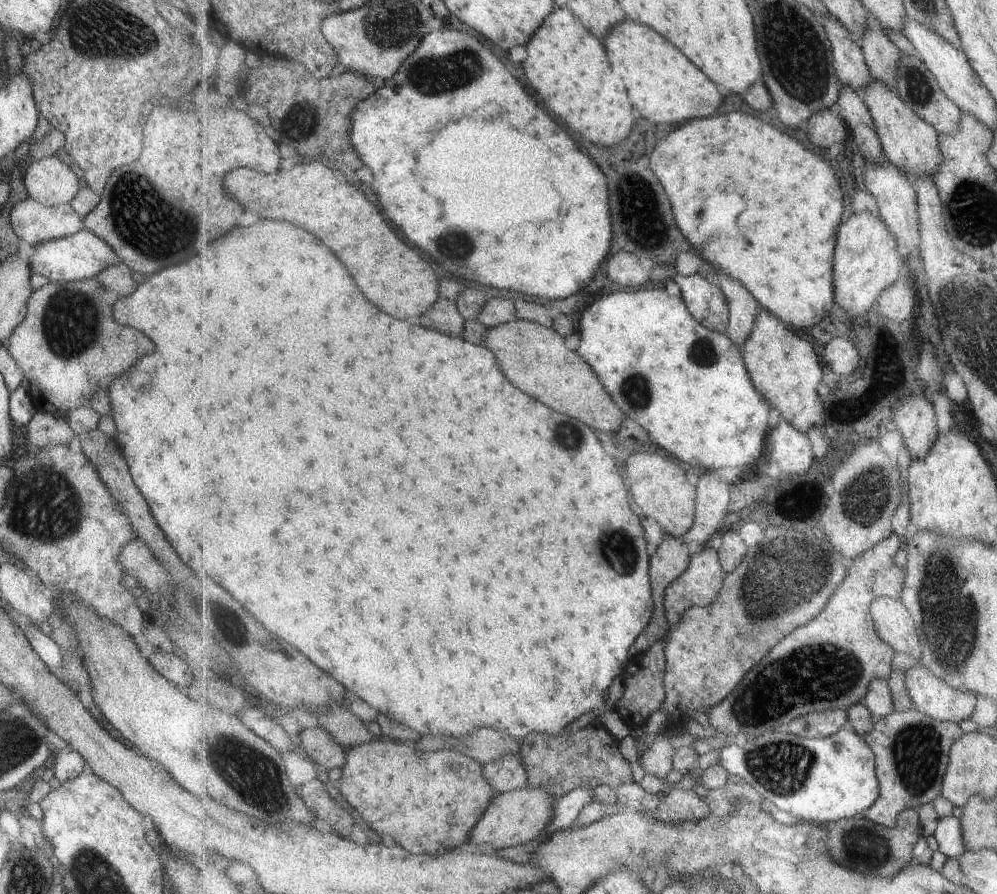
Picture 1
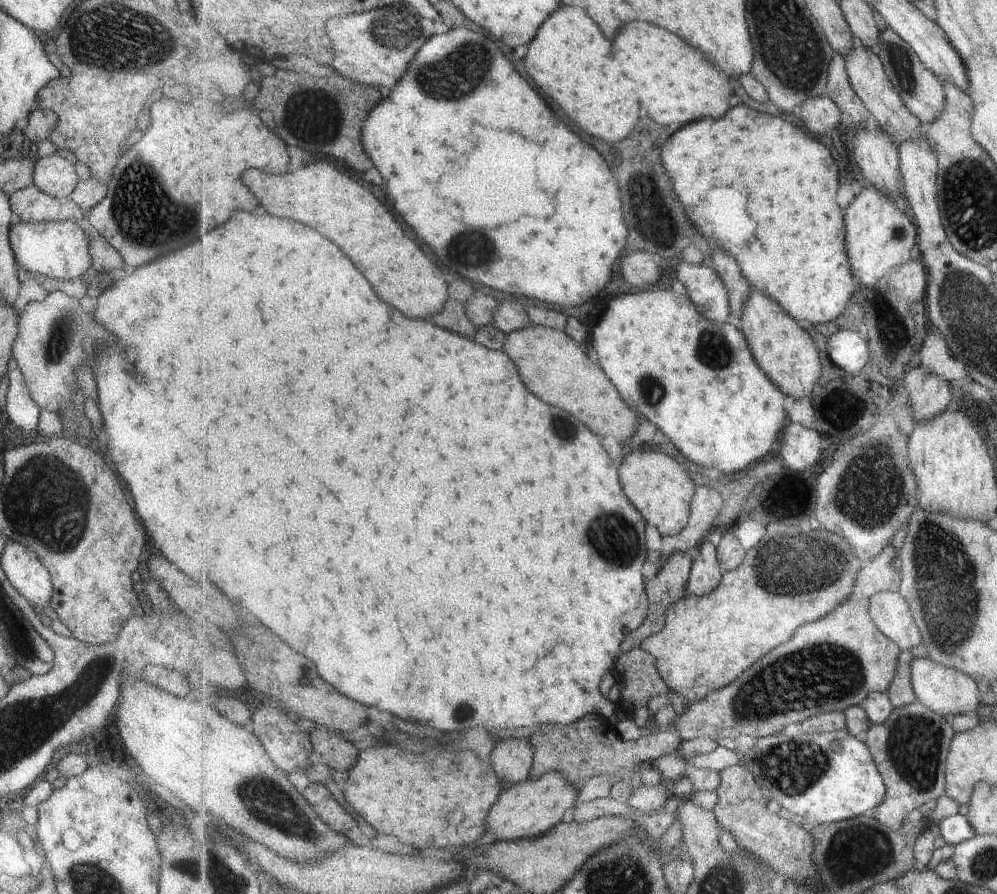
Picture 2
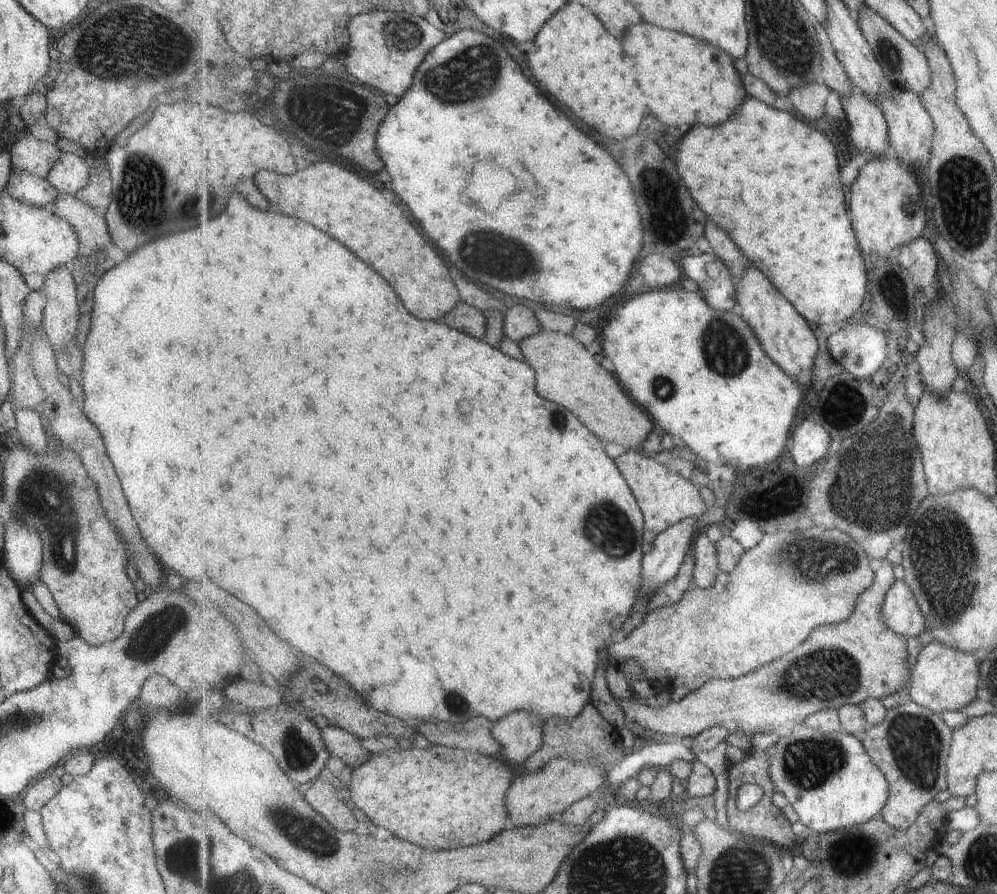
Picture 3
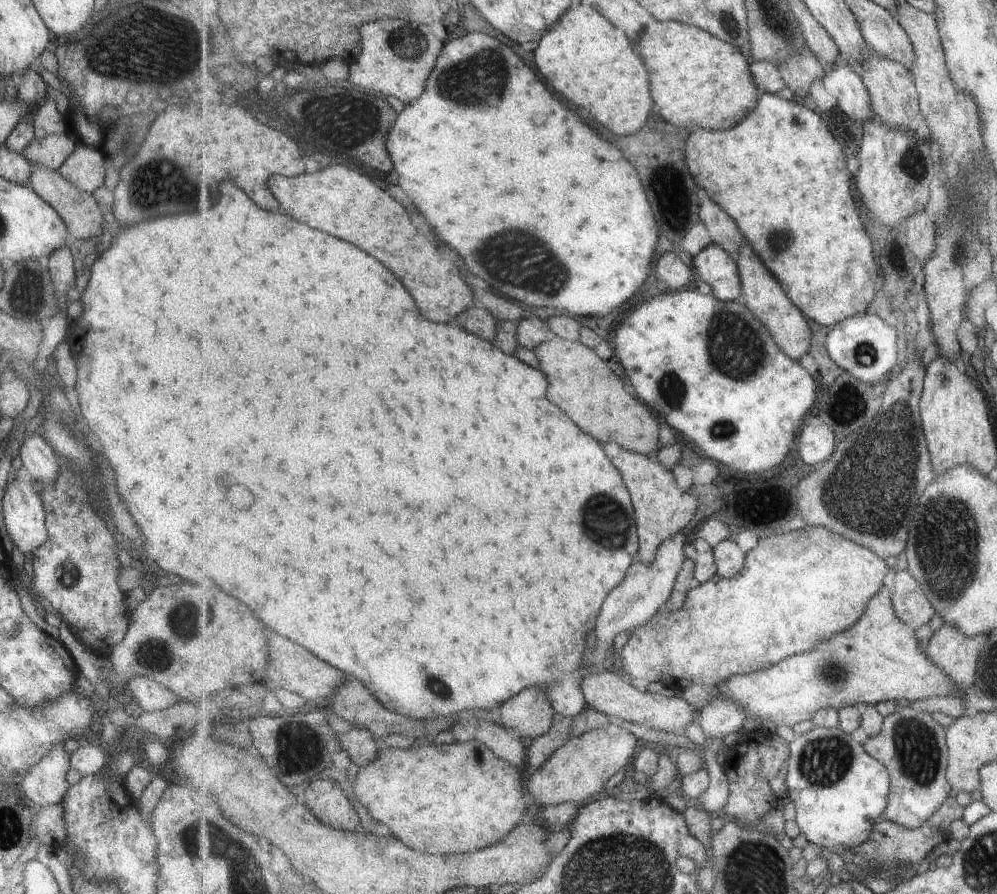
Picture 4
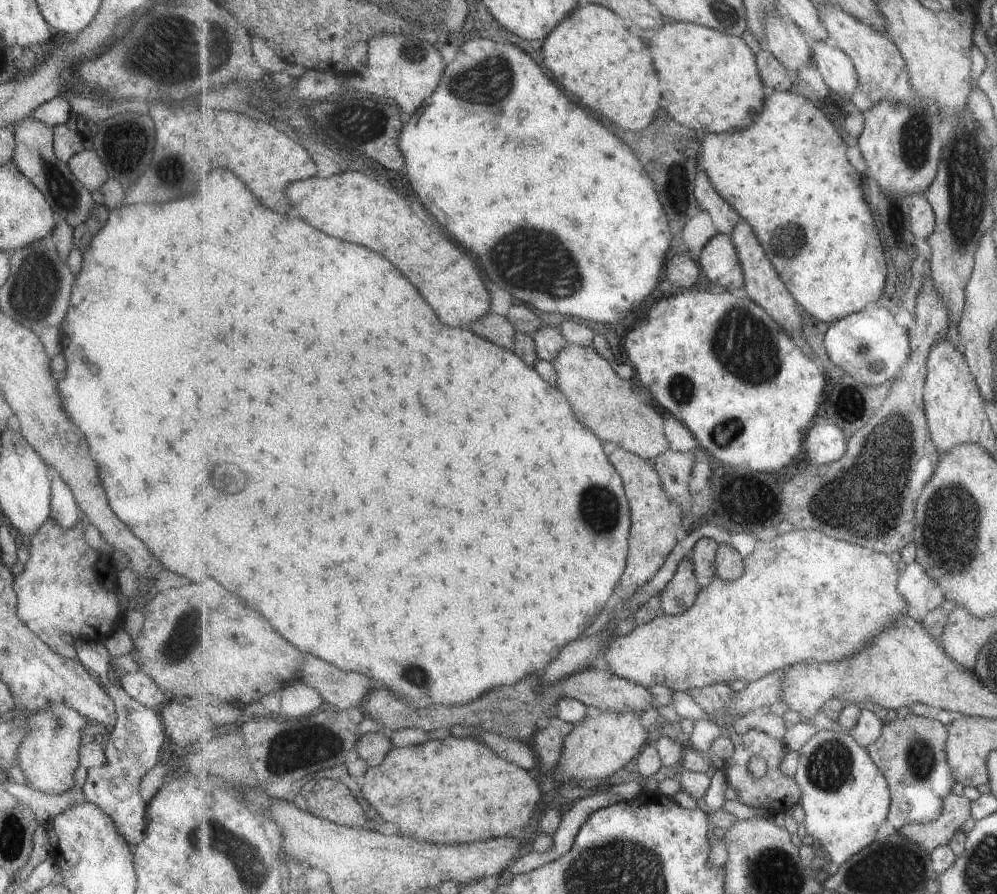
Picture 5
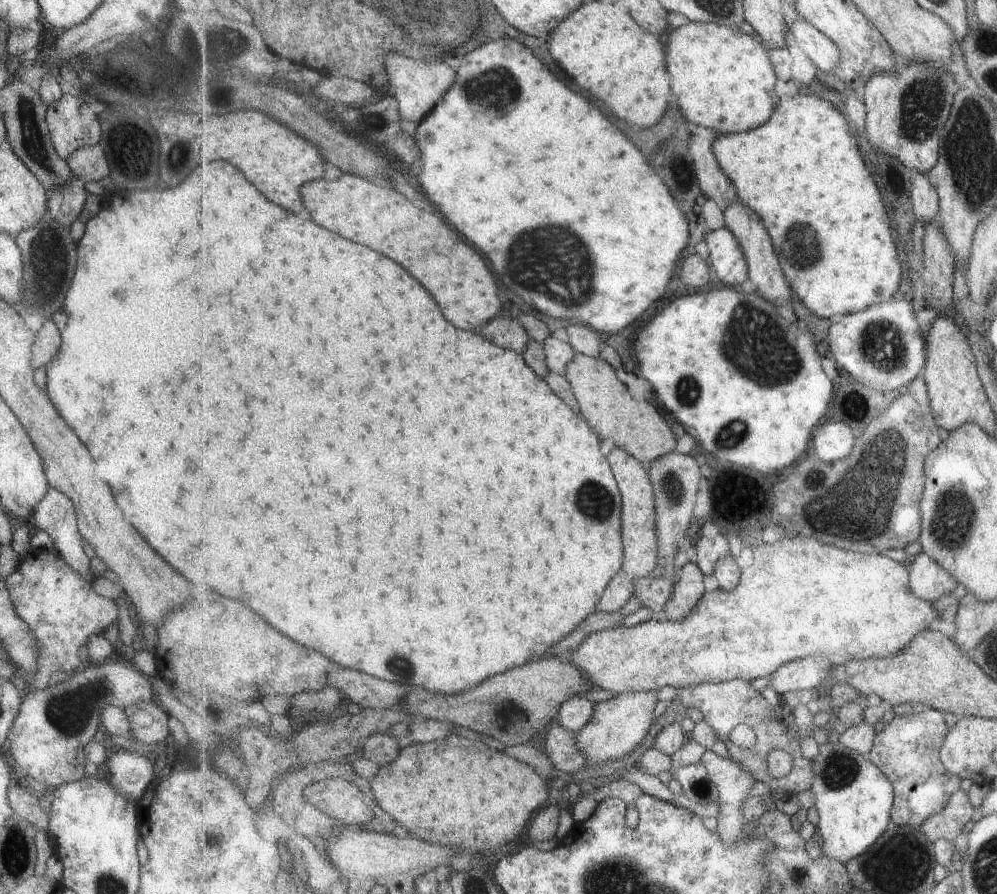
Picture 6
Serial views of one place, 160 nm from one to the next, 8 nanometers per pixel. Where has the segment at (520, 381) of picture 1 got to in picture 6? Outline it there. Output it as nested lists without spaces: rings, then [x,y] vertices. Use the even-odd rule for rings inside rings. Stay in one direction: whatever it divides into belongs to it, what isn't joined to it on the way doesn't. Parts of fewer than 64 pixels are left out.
[[[577,353],[567,365],[566,377],[571,383],[583,414],[586,415],[587,422],[601,438],[615,440],[619,448],[629,450],[629,454],[633,454],[646,467],[658,458],[676,452],[678,438],[675,438],[659,410],[647,401],[635,400],[629,394],[629,388],[617,378],[615,368],[602,356],[595,358]]]

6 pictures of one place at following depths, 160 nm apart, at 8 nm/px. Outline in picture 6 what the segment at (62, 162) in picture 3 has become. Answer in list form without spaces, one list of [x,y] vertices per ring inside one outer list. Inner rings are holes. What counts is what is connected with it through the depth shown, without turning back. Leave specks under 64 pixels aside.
[[[99,145],[76,148],[68,156],[66,163],[75,177],[84,183],[98,181],[109,174],[109,167]]]

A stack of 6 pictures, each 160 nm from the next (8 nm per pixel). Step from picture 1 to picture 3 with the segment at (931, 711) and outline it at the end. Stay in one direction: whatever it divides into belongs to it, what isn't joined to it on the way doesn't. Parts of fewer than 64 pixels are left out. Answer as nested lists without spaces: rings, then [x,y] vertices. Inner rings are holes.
[[[934,640],[921,651],[916,665],[912,668],[910,680],[912,700],[938,715],[945,711],[963,710],[977,698],[977,688],[981,688],[980,657]]]

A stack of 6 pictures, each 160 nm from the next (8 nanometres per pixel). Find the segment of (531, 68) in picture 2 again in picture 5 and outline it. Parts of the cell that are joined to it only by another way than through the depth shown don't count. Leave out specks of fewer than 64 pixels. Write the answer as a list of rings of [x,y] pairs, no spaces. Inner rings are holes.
[[[587,4],[577,8],[569,18],[560,22],[560,25],[547,38],[544,38],[541,50],[545,56],[547,68],[557,76],[555,80],[561,86],[565,86],[567,92],[577,96],[593,112],[609,118],[611,122],[617,122],[617,126],[625,130],[639,134],[639,131],[645,130],[653,122],[657,114],[657,102],[661,102],[661,90],[659,90],[659,78],[657,78],[657,70],[653,70],[653,58],[649,50],[635,54],[629,48],[627,38],[629,38],[629,30],[613,10],[597,4]]]

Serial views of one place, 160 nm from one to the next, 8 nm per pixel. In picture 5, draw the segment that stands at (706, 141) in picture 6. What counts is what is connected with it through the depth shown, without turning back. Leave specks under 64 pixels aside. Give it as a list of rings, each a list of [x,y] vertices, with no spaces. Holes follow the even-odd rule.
[[[701,168],[696,178],[695,194],[701,210],[711,215],[719,234],[731,237],[742,218],[735,207],[716,191],[708,174]]]

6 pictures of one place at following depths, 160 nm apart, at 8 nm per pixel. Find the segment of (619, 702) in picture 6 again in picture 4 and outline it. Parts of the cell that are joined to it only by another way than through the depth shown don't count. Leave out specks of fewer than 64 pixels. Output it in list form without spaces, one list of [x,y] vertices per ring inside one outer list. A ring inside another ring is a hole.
[[[613,720],[604,729],[595,729],[582,737],[570,740],[561,747],[553,756],[539,768],[531,782],[527,784],[533,800],[541,806],[550,807],[551,804],[569,802],[583,802],[589,796],[597,799],[605,784],[615,776],[619,770],[625,770],[630,764],[637,748],[637,739],[631,732],[619,726],[619,721]]]

